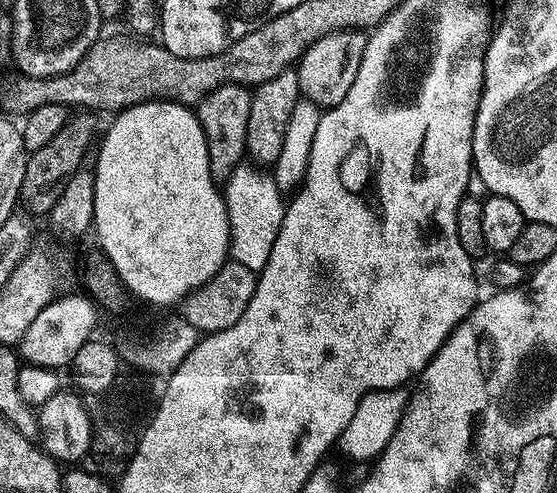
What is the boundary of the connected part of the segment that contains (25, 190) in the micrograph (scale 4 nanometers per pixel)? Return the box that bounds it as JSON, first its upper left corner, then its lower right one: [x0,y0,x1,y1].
[18,113,97,216]

